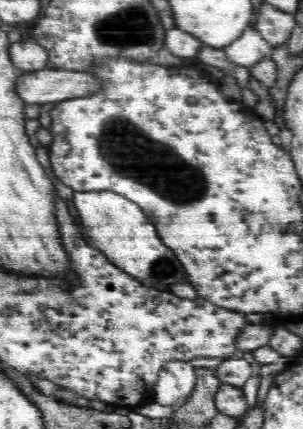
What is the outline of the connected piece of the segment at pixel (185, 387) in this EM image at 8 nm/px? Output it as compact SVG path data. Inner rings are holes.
M169 360L162 365L156 383L156 396L162 406L182 406L195 387L195 368L188 361Z

